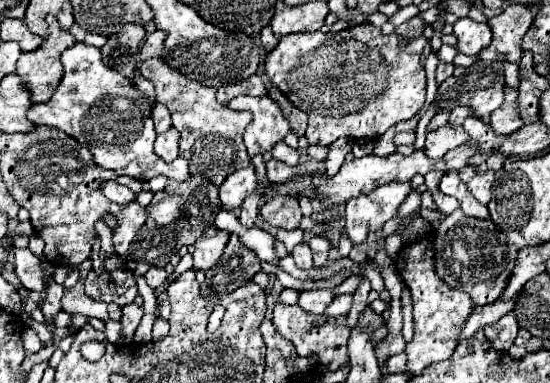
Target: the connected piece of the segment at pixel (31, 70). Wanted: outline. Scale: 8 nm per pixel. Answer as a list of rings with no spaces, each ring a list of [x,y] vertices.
[[[47,18],[47,24],[49,38],[43,42],[43,46],[33,54],[23,52],[17,62],[17,74],[23,78],[25,86],[29,86],[35,104],[51,100],[63,74],[61,54],[77,44],[69,32],[59,28],[59,22],[55,18]]]

